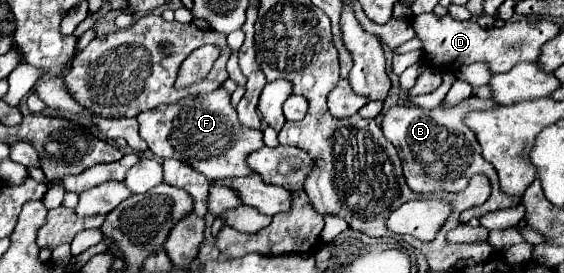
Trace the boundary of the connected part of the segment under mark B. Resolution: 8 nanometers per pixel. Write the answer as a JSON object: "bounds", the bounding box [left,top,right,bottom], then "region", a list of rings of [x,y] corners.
{"bounds":[382,97,520,223],"region":[[[468,97],[464,101],[460,101],[454,107],[434,107],[434,109],[420,109],[420,107],[412,107],[412,105],[396,105],[392,107],[382,121],[382,131],[386,135],[386,139],[396,147],[398,157],[404,163],[404,177],[410,185],[410,189],[414,189],[416,193],[428,193],[428,191],[464,191],[466,183],[472,175],[482,173],[490,179],[492,183],[492,195],[488,197],[488,201],[482,207],[472,207],[468,211],[462,213],[462,223],[468,223],[472,217],[482,217],[490,211],[498,211],[498,209],[506,209],[510,205],[520,203],[514,201],[514,197],[506,197],[500,187],[498,187],[498,175],[492,169],[492,165],[482,157],[480,145],[474,139],[474,133],[470,133],[470,129],[466,129],[466,125],[462,125],[462,117],[468,111],[474,109],[490,109],[496,107],[494,101],[490,99],[478,99],[478,97]]]}

